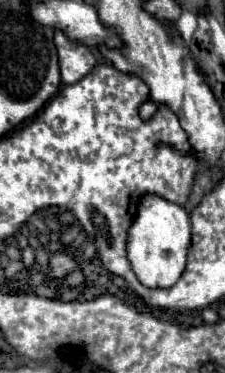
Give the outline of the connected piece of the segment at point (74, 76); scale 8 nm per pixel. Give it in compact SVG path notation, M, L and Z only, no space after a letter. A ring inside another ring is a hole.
M55 30L55 46L59 52L59 68L63 84L75 84L93 70L95 56L85 44L69 40L61 30Z

